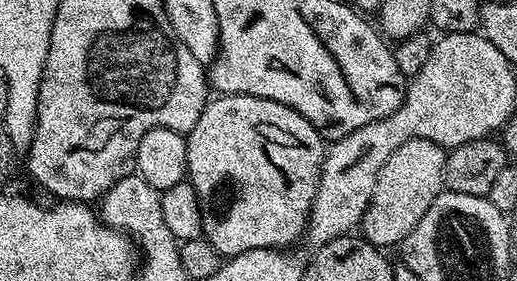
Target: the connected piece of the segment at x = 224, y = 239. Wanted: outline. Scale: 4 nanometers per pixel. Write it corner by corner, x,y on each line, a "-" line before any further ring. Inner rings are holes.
250,94
217,96
206,105
195,128
188,131
187,180
201,201
201,232
222,256
242,254
255,248
277,248
288,234
302,233
317,181
321,163
327,153
326,143
315,127
299,112
275,100
256,98

